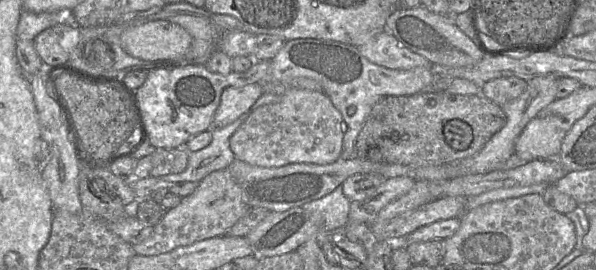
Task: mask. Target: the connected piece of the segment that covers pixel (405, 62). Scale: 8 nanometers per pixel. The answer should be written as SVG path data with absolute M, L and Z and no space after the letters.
M387 31L380 33L357 48L371 63L389 69L409 70L420 66L431 66L425 58L402 46Z

